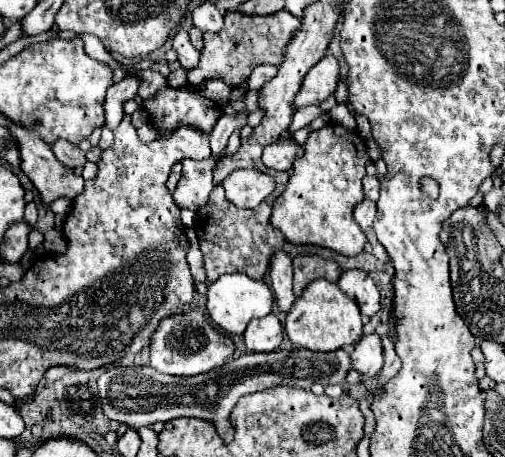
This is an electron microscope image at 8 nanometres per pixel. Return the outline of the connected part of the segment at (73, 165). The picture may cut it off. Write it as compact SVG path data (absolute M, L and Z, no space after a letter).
M56 141L56 143L52 145L52 151L54 151L56 159L58 159L62 165L70 167L70 169L78 169L78 167L82 167L82 165L86 163L84 153L82 153L76 145L70 145L68 141Z

